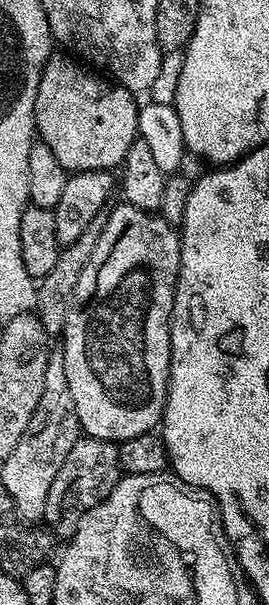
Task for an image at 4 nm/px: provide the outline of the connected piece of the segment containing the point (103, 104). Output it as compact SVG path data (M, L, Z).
M50 55L41 74L35 97L35 121L40 142L55 153L59 165L70 173L120 168L127 157L127 149L131 149L139 137L139 103L133 100L136 99L134 92L65 55Z

